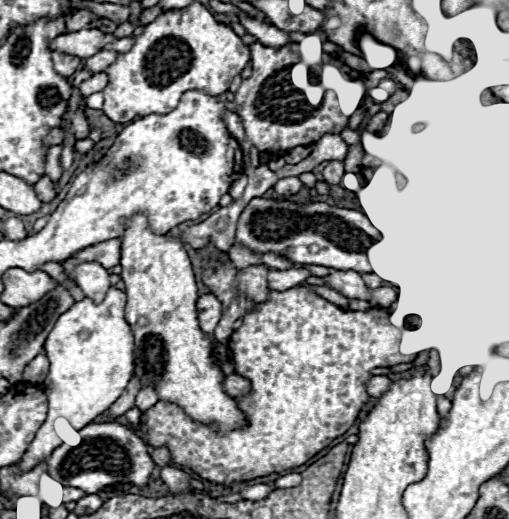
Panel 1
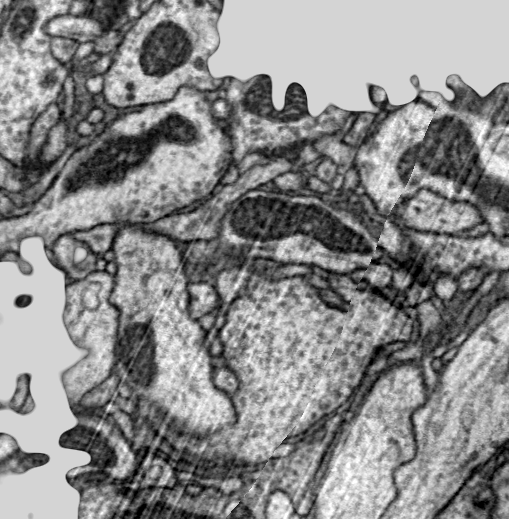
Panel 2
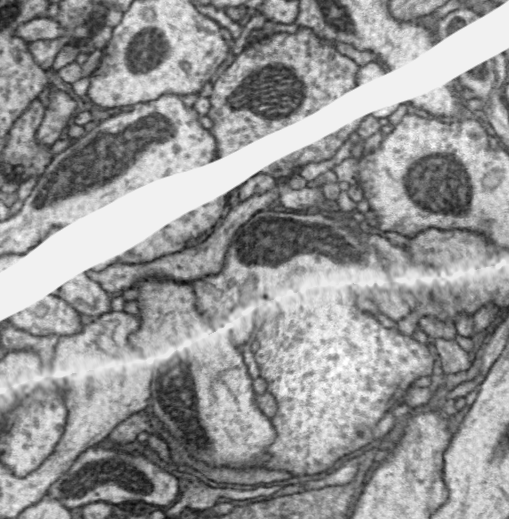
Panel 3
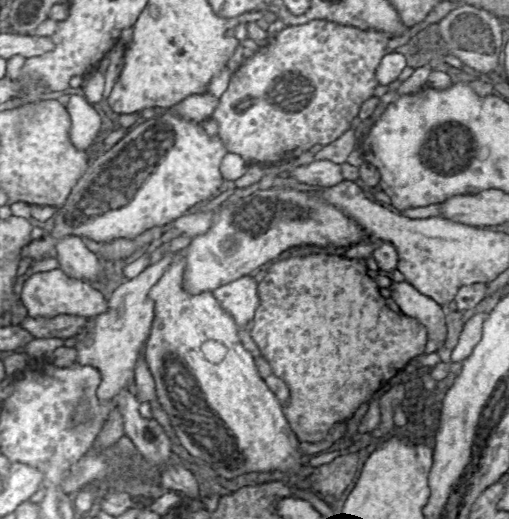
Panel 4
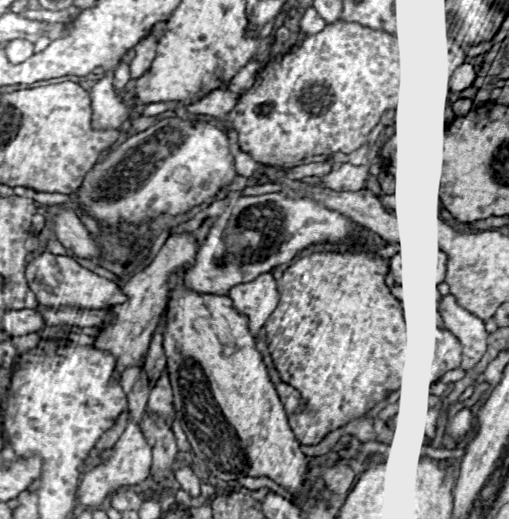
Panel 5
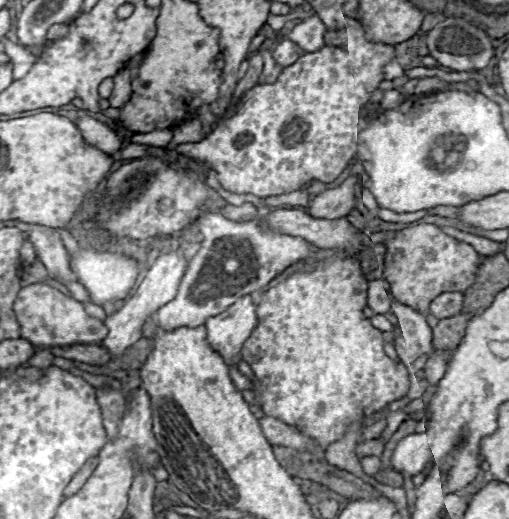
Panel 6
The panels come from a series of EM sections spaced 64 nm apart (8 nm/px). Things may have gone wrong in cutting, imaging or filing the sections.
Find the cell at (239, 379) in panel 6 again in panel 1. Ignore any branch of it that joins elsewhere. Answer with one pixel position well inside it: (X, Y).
(210, 311)

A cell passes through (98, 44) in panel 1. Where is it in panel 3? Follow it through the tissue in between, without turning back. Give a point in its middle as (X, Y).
(40, 30)

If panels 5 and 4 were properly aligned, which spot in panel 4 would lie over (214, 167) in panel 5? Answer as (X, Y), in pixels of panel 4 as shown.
(198, 171)

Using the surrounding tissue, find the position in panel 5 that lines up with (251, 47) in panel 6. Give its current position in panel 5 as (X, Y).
(274, 19)

